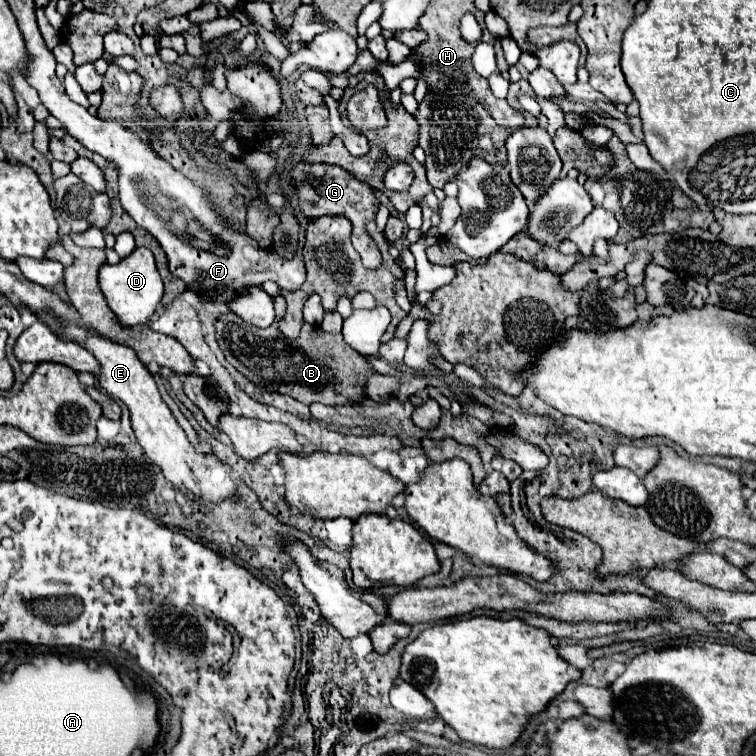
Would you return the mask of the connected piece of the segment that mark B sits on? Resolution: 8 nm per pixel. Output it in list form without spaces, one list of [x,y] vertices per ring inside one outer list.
[[[232,312],[222,314],[214,326],[218,346],[226,360],[252,384],[264,390],[288,394],[304,404],[322,402],[334,406],[364,400],[362,390],[352,382],[362,382],[374,370],[342,340],[342,334],[326,334],[320,326],[304,322],[300,336],[288,340],[286,336],[280,336],[278,328],[256,328]]]

